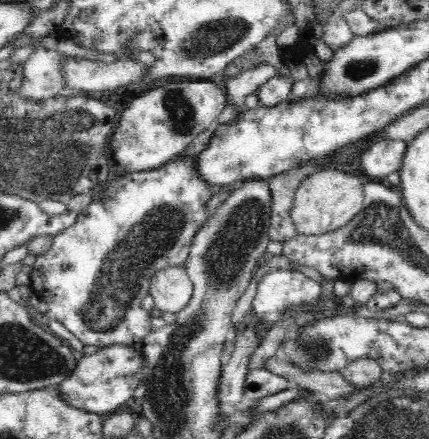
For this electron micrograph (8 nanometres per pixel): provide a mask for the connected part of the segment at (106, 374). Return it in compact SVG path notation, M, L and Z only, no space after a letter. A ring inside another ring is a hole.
M127 345L101 347L95 354L79 355L76 370L59 384L61 399L73 408L101 416L113 414L119 406L131 403L134 392L146 376L141 348Z

